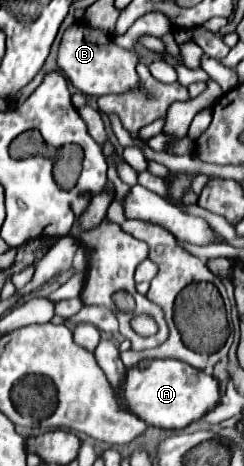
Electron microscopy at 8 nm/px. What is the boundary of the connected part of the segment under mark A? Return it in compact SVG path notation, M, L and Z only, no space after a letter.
M143 359L143 363L127 369L119 385L119 403L151 427L183 429L199 421L211 407L219 405L219 385L211 375L177 359Z

